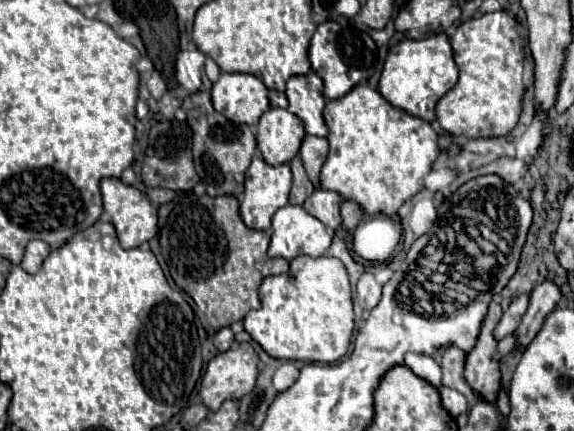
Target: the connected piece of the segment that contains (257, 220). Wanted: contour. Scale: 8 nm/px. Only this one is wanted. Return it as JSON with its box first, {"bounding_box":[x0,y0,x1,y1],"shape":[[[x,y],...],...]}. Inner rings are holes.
{"bounding_box":[241,155,291,231],"shape":[[[255,155],[253,163],[247,171],[245,195],[243,195],[243,201],[241,201],[241,219],[243,219],[243,223],[251,229],[269,231],[271,229],[271,217],[275,215],[275,211],[289,203],[289,191],[291,191],[291,169],[289,169],[289,165],[271,167],[263,161],[261,155]]]}

